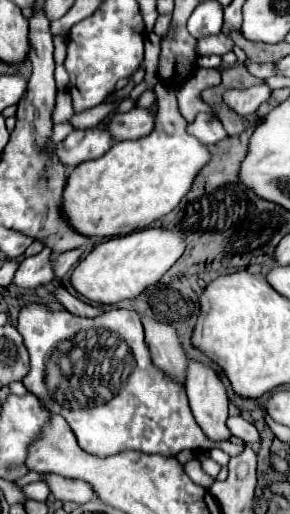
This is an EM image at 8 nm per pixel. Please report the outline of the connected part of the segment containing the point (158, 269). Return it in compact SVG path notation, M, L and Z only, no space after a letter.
M143 228L137 232L131 232L127 236L117 236L111 238L99 246L95 246L87 258L83 258L77 268L71 274L71 286L89 302L97 304L115 304L127 298L137 298L141 292L145 292L149 286L157 284L163 274L185 254L187 242L183 242L183 234L175 234L171 230L161 230L161 228Z

